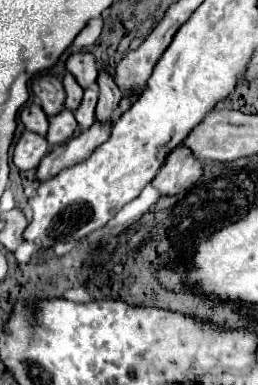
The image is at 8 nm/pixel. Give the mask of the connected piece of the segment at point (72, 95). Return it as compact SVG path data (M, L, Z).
M66 72L62 82L64 82L64 90L66 90L66 108L74 112L80 106L80 102L82 102L82 92L84 90L78 86L78 82L72 78L70 72Z

